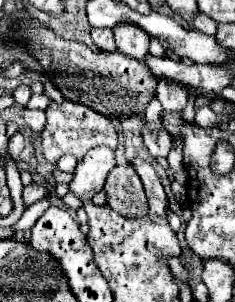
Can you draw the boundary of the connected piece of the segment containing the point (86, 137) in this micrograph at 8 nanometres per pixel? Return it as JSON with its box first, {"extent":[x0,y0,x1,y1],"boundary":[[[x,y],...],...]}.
{"extent":[40,100,118,164],"boundary":[[[64,100],[62,104],[50,102],[50,106],[46,108],[46,128],[42,130],[40,138],[42,138],[42,154],[52,164],[56,164],[56,160],[62,154],[74,154],[80,160],[90,148],[108,146],[110,150],[116,150],[116,144],[118,144],[116,130],[110,118],[104,118],[102,114],[88,110],[88,106],[80,106],[68,100]]]}

